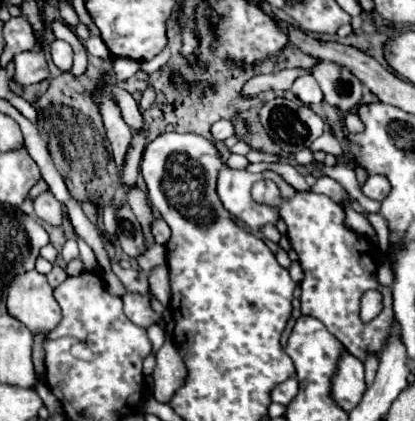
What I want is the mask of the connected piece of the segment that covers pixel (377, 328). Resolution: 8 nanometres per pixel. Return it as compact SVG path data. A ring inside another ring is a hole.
M262 180L254 184L252 196L256 202L280 206L280 218L284 218L288 226L288 238L292 248L298 254L298 262L304 270L302 288L302 314L318 318L342 344L354 354L358 360L364 360L368 354L380 354L386 346L392 332L390 318L390 288L380 286L376 280L378 260L376 246L370 238L354 232L346 226L344 208L330 200L328 196L308 192L296 192L290 200L280 200L280 192L274 182ZM366 290L380 290L384 296L382 312L370 320L360 320L360 296Z

